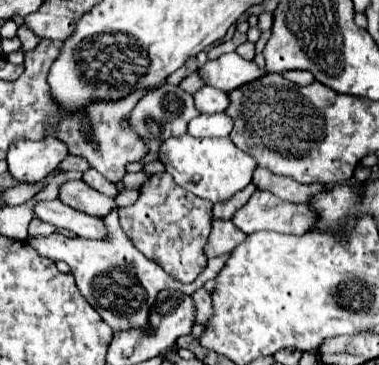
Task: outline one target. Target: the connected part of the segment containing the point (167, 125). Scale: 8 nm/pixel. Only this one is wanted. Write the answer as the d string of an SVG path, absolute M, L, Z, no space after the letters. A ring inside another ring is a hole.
M164 84L158 90L148 92L132 110L130 114L130 126L142 136L142 140L168 140L172 136L182 136L188 132L188 122L192 118L196 118L200 112L194 106L194 98L192 94L184 92L180 86L172 86L172 84Z

